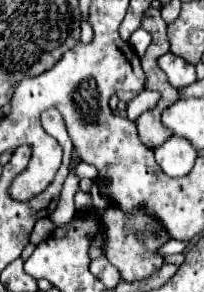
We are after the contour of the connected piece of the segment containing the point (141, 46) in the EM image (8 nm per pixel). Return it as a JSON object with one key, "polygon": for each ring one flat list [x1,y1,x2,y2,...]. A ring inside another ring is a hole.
{"polygon":[[136,30,132,36,130,36,130,44,132,44,132,48,136,50,136,54,138,56,142,56,144,52,146,52,146,48,150,46,150,34,146,32,146,30]]}

